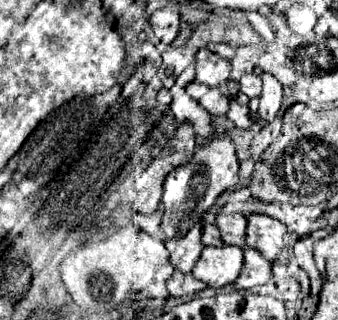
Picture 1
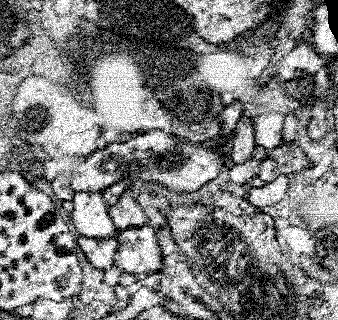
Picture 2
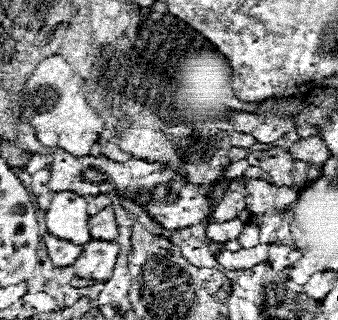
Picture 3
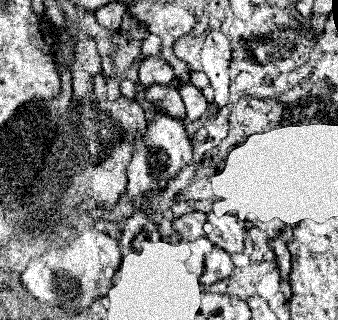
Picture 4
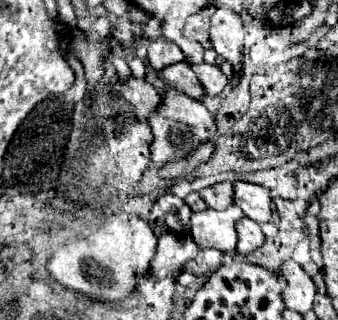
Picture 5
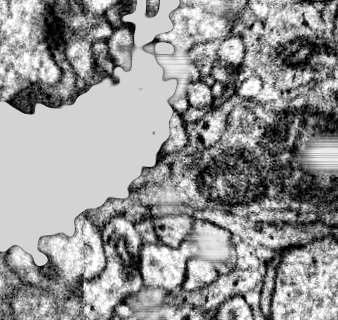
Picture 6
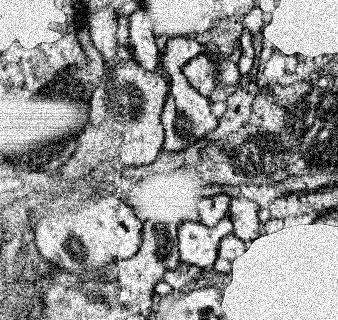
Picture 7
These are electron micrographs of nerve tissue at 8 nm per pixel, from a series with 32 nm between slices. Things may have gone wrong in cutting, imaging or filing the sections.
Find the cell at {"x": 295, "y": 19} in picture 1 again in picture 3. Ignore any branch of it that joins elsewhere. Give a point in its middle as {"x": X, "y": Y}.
{"x": 314, "y": 289}

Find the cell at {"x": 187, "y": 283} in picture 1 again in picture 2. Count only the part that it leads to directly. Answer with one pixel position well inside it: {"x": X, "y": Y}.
{"x": 60, "y": 187}

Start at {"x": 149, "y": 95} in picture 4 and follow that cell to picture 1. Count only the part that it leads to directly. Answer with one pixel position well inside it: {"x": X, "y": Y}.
{"x": 215, "y": 103}

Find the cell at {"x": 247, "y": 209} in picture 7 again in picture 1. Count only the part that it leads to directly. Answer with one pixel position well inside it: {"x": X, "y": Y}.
{"x": 268, "y": 237}

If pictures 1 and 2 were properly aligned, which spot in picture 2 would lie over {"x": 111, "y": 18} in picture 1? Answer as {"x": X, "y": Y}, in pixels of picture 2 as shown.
{"x": 279, "y": 9}

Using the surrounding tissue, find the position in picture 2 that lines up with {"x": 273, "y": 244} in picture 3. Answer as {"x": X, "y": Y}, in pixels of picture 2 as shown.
{"x": 294, "y": 169}

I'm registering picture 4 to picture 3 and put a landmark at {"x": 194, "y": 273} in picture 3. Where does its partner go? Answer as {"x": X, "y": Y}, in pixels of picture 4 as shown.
{"x": 235, "y": 133}

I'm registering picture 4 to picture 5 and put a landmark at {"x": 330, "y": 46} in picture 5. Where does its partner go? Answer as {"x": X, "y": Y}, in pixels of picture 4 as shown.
{"x": 310, "y": 85}

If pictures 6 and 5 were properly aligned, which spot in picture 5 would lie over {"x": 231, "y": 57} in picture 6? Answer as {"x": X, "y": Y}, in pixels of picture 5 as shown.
{"x": 229, "y": 26}

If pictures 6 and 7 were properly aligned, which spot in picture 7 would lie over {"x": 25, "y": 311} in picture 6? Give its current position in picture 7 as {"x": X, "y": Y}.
{"x": 61, "y": 302}

